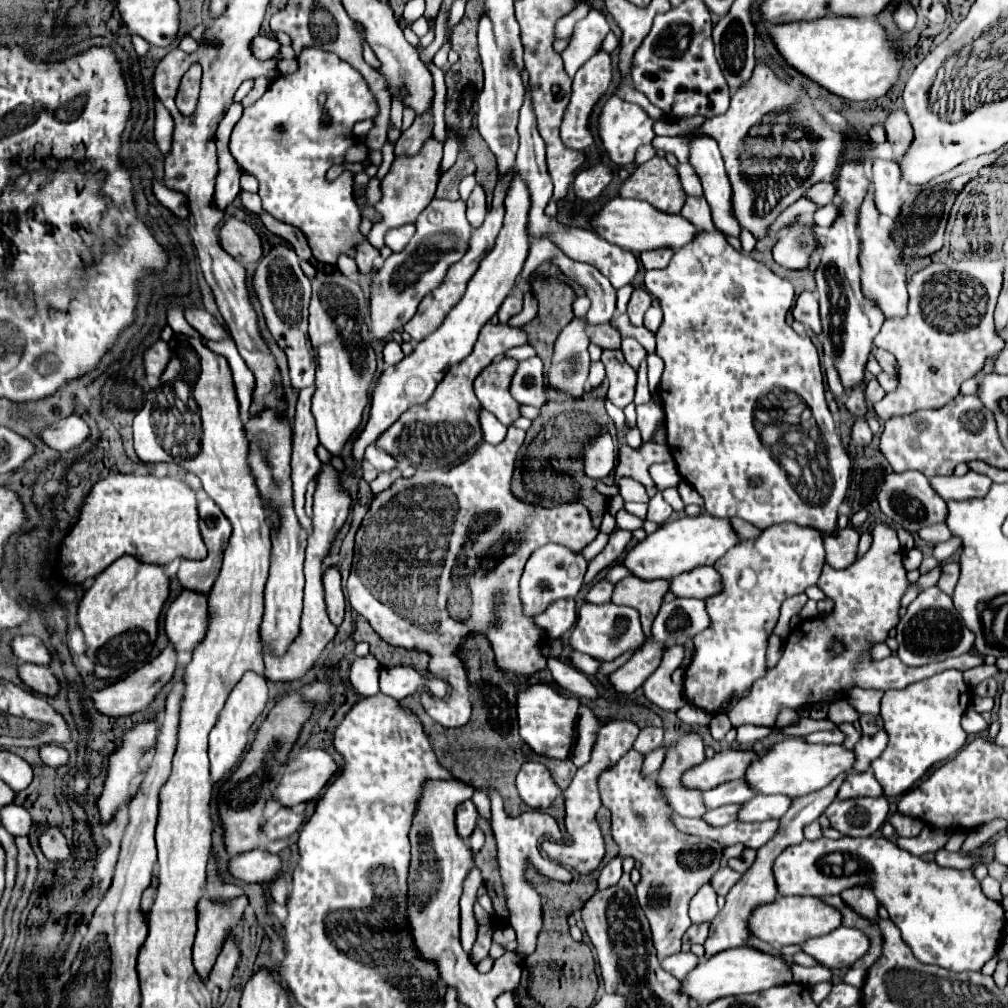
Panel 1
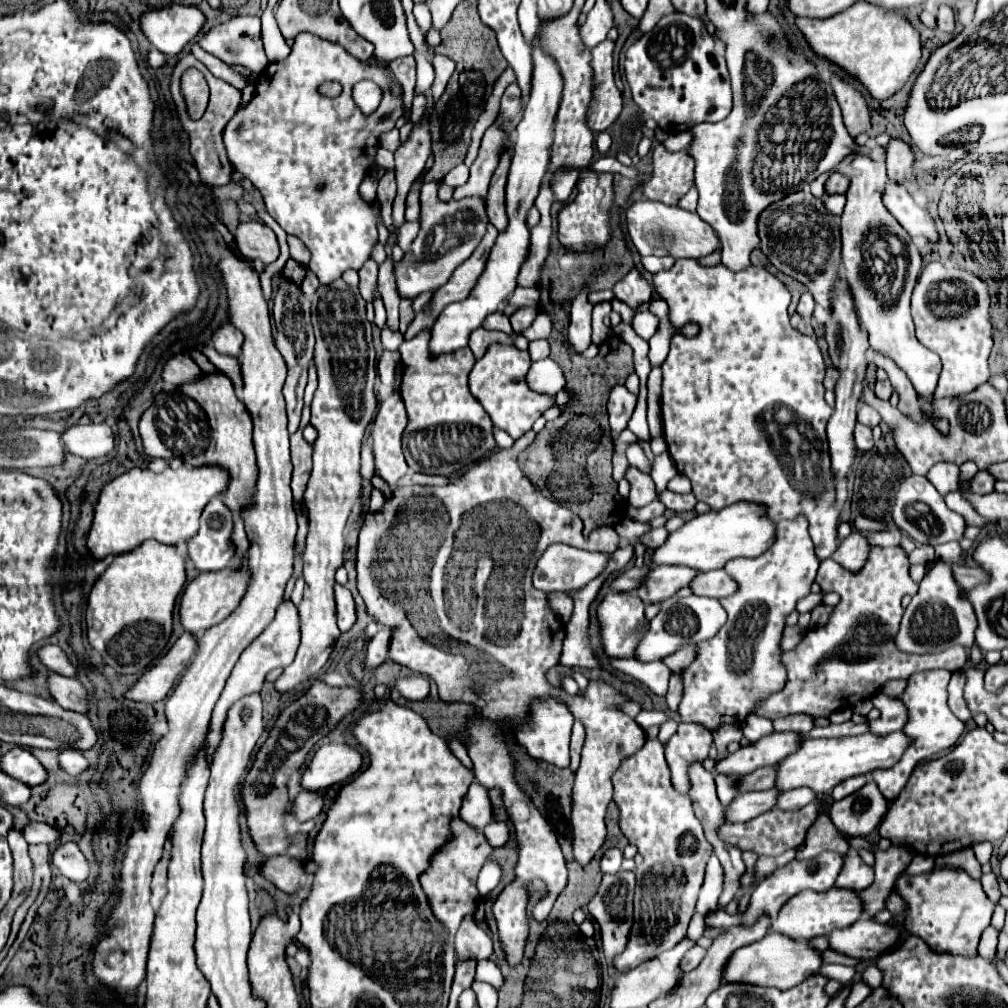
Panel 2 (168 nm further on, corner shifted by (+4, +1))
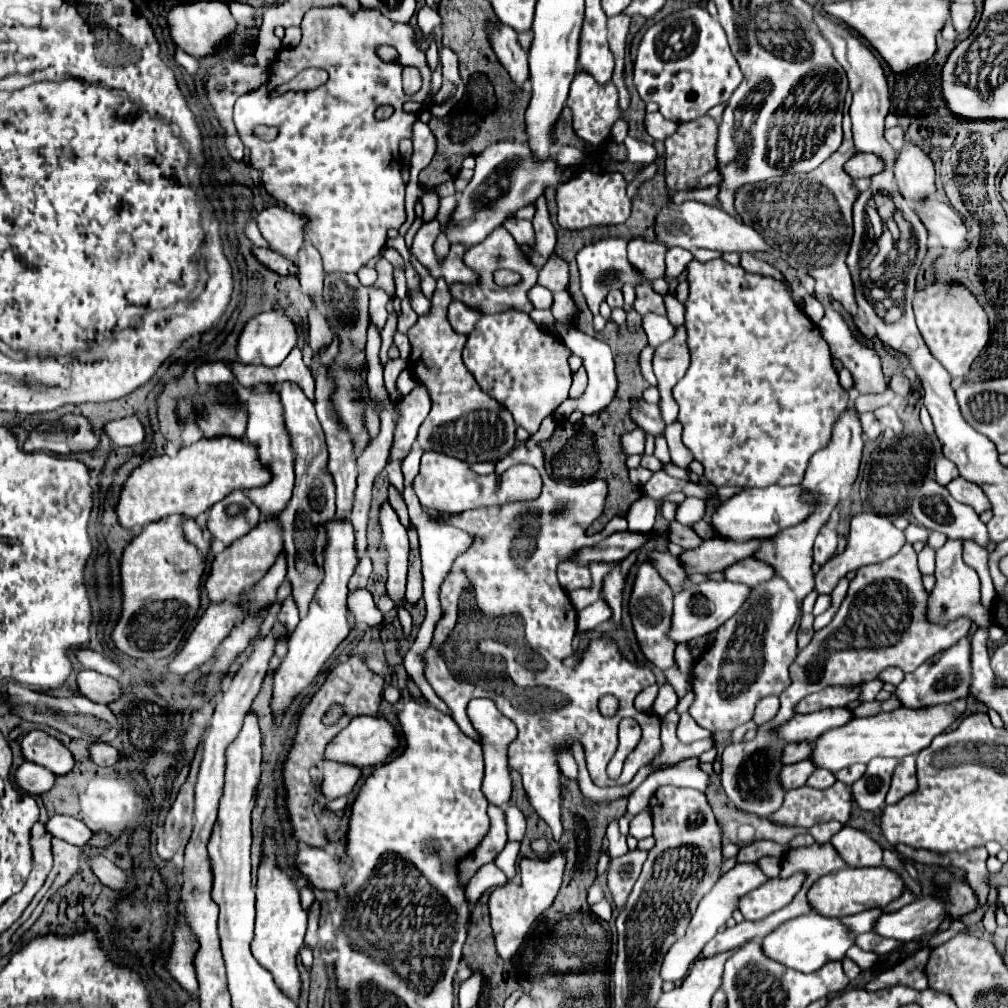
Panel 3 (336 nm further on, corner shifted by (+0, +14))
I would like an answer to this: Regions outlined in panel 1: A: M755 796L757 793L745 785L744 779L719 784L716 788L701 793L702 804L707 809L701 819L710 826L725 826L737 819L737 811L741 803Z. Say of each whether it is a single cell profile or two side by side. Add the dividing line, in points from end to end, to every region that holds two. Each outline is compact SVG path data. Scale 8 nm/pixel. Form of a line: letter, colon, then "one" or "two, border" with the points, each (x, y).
A: two, border (739, 805), (725, 804), (707, 809)

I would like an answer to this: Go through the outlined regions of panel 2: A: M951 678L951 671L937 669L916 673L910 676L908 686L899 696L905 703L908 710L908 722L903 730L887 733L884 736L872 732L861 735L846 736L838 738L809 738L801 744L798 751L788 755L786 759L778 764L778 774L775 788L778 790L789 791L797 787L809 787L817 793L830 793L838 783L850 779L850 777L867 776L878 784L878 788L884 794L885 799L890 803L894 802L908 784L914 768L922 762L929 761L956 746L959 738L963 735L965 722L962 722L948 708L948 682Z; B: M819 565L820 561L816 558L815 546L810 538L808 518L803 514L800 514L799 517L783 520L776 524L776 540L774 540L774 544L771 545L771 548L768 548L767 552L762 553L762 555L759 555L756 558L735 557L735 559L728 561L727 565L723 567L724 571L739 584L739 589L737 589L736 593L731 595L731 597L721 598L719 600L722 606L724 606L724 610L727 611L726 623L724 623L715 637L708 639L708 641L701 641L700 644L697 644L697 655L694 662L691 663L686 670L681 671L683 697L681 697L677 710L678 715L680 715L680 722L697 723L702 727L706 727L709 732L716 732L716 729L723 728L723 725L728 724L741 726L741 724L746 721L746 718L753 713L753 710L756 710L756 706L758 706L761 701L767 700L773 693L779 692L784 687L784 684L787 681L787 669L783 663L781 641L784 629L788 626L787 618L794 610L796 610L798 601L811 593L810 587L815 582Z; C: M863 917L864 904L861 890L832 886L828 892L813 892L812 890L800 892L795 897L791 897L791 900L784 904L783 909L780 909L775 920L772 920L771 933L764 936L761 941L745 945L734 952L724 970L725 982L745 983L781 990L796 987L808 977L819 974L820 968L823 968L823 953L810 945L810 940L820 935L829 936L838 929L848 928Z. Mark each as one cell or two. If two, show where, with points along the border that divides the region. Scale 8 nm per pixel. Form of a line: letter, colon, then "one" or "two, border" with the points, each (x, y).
A: two, border (903, 730), (911, 742), (902, 756), (892, 766), (876, 769), (869, 777)
B: one
C: two, border (772, 931), (782, 932), (795, 939), (805, 938), (809, 940)

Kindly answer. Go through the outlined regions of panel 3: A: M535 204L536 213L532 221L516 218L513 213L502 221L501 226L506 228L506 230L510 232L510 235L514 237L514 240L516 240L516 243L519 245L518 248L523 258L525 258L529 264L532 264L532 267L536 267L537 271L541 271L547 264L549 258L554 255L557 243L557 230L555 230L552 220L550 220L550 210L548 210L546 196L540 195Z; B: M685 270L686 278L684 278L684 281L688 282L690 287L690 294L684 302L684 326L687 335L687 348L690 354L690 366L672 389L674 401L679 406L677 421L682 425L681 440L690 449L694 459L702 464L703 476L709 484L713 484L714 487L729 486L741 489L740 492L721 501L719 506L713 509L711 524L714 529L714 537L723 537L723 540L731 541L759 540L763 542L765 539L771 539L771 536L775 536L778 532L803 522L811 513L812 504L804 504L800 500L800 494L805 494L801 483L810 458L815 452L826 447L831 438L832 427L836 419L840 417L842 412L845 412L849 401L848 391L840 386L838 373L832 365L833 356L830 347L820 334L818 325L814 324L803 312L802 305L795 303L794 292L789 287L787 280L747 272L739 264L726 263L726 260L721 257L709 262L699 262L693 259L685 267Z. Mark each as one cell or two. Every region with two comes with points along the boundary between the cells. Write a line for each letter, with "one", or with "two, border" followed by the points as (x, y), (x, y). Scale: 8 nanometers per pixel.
A: two, border (531, 221), (533, 241), (519, 245)
B: two, border (800, 485), (782, 486), (768, 484), (764, 487), (754, 486), (741, 489)

